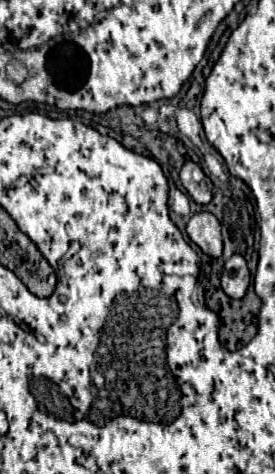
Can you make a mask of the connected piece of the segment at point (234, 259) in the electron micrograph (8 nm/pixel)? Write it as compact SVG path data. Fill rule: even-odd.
M233 254L223 268L223 276L221 276L223 292L233 300L241 300L247 292L249 282L251 282L251 274L245 258L239 254Z

